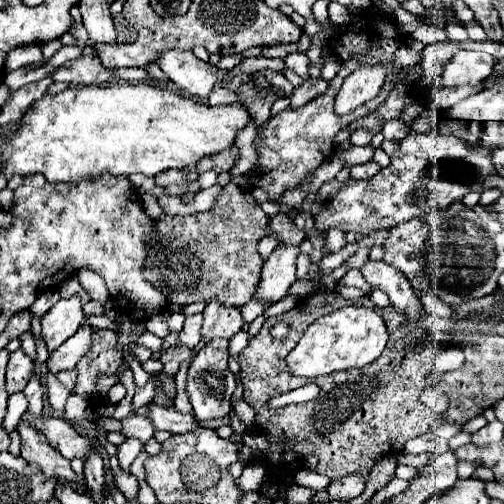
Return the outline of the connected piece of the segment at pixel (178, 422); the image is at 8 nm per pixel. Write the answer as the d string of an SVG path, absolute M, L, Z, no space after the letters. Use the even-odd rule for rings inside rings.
M148 404L148 420L156 430L166 430L172 434L186 434L196 428L196 418L192 414L180 414L174 408L160 408L158 404Z

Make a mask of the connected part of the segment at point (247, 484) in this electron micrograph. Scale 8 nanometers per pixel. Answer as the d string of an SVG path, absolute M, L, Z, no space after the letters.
M252 462L246 464L242 470L242 476L236 480L236 486L242 488L242 492L258 492L264 482L264 464L262 462Z

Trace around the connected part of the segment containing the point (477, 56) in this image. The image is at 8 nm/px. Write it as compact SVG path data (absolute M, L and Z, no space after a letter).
M460 50L454 58L446 64L442 74L442 86L474 86L484 82L492 74L494 58L486 52L470 52Z

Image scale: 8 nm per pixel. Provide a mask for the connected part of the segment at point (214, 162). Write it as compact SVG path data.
M232 146L232 148L228 148L228 150L224 150L224 152L216 154L216 156L210 156L208 162L204 164L204 170L212 168L212 170L216 170L218 174L222 174L222 172L230 172L230 168L234 166L236 156L238 156L238 150Z

